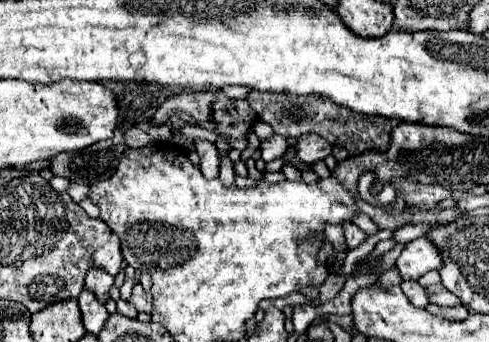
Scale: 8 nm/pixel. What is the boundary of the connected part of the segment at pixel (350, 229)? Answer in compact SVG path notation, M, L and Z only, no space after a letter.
M344 224L344 238L346 238L346 244L350 250L354 250L356 246L360 246L366 238L366 234L356 226L356 224Z

